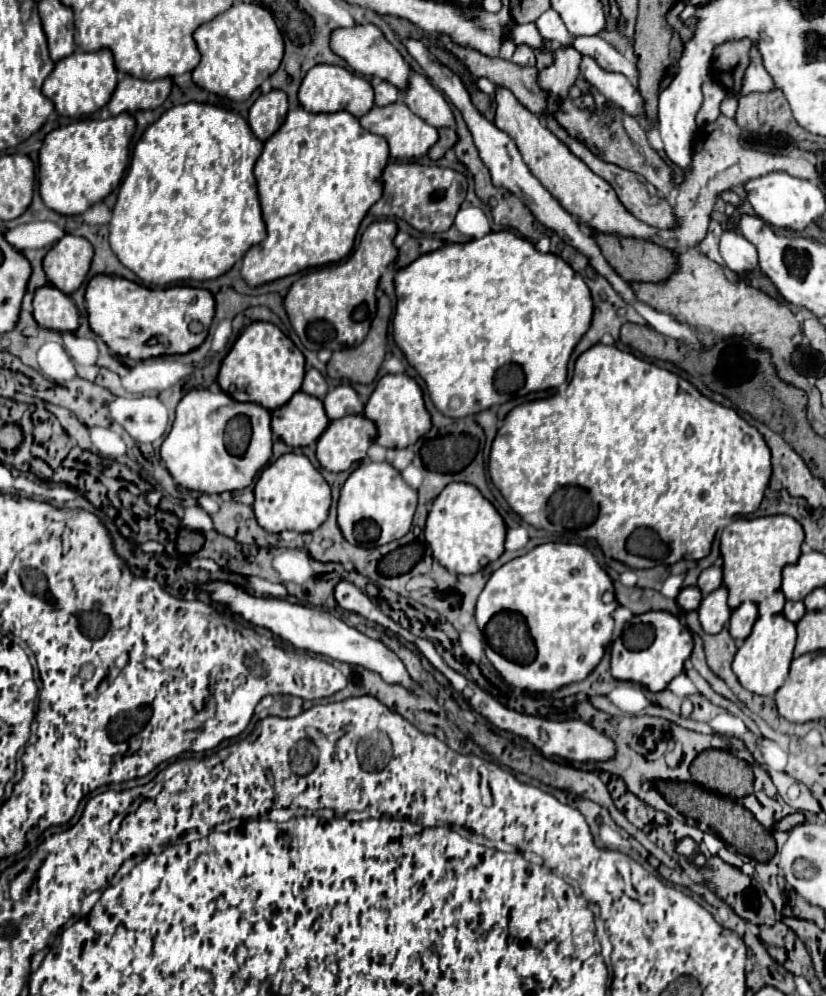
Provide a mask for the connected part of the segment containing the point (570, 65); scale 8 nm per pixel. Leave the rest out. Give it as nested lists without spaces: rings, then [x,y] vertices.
[[[560,46],[554,52],[552,66],[540,70],[538,82],[554,94],[554,98],[566,98],[568,88],[574,84],[574,80],[580,76],[580,58],[582,54],[574,46]]]

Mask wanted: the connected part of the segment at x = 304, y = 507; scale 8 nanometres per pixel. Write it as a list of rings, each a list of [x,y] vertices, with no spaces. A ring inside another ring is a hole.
[[[284,454],[274,464],[266,466],[256,482],[254,488],[254,514],[258,524],[266,532],[312,532],[316,530],[326,518],[332,504],[330,486],[322,478],[322,474],[312,466],[312,462],[304,454]]]

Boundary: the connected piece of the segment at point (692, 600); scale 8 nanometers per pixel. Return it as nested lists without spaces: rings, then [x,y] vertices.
[[[688,586],[688,588],[682,588],[682,592],[678,594],[676,600],[678,600],[680,608],[686,610],[686,612],[698,610],[698,606],[700,606],[700,602],[702,602],[702,592],[700,592],[700,588],[696,588],[696,586]]]

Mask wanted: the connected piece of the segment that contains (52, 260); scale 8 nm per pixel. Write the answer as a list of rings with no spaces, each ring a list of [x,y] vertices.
[[[66,234],[44,256],[44,272],[52,286],[72,294],[84,282],[94,256],[92,244],[82,236]]]

